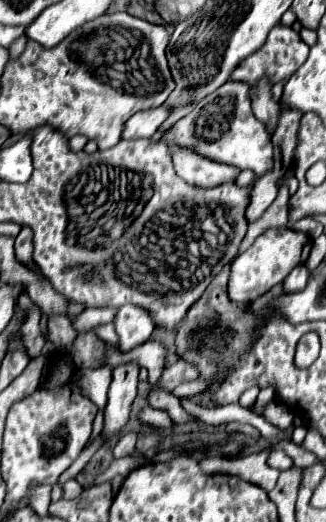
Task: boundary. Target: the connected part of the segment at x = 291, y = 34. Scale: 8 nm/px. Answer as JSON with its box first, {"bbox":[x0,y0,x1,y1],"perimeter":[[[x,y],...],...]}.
{"bbox":[232,25,310,95],"perimeter":[[[276,25],[276,27],[270,31],[270,35],[268,35],[266,43],[262,45],[262,49],[258,49],[254,55],[250,55],[248,59],[244,59],[244,61],[236,67],[236,71],[232,73],[232,79],[246,81],[246,83],[250,85],[250,95],[252,95],[254,89],[256,89],[256,85],[258,85],[264,77],[268,79],[270,85],[274,85],[274,83],[278,83],[278,81],[286,81],[286,79],[306,61],[308,51],[310,51],[310,47],[302,41],[302,37],[300,37],[298,31],[294,31],[292,27]]]}

